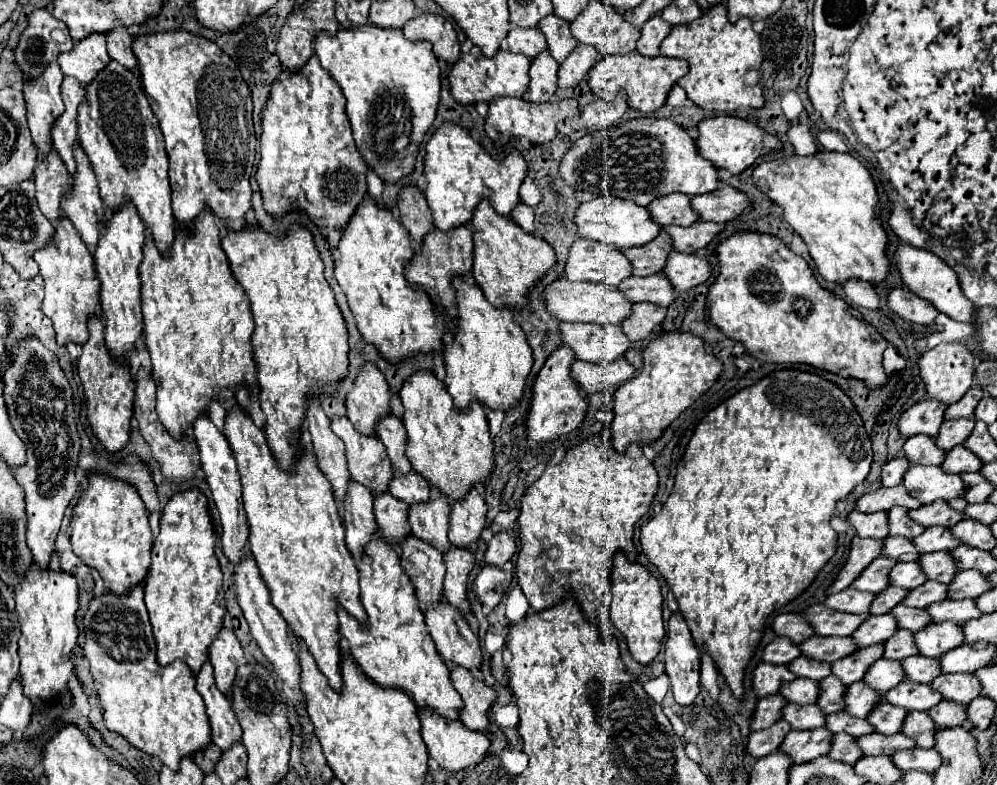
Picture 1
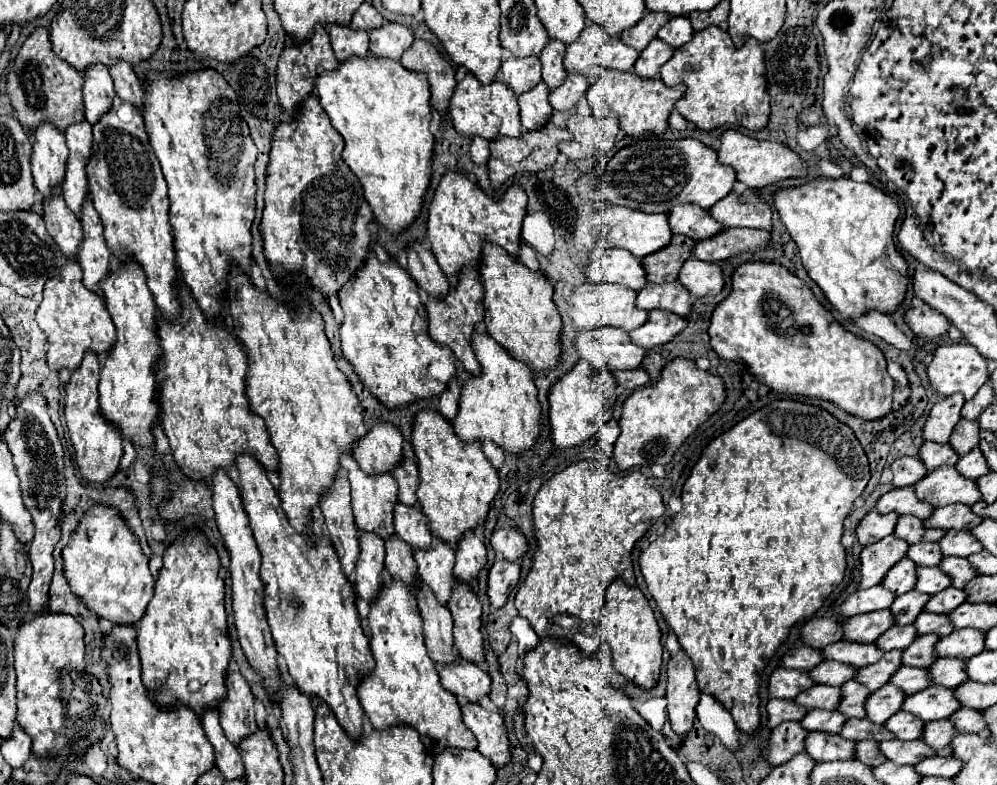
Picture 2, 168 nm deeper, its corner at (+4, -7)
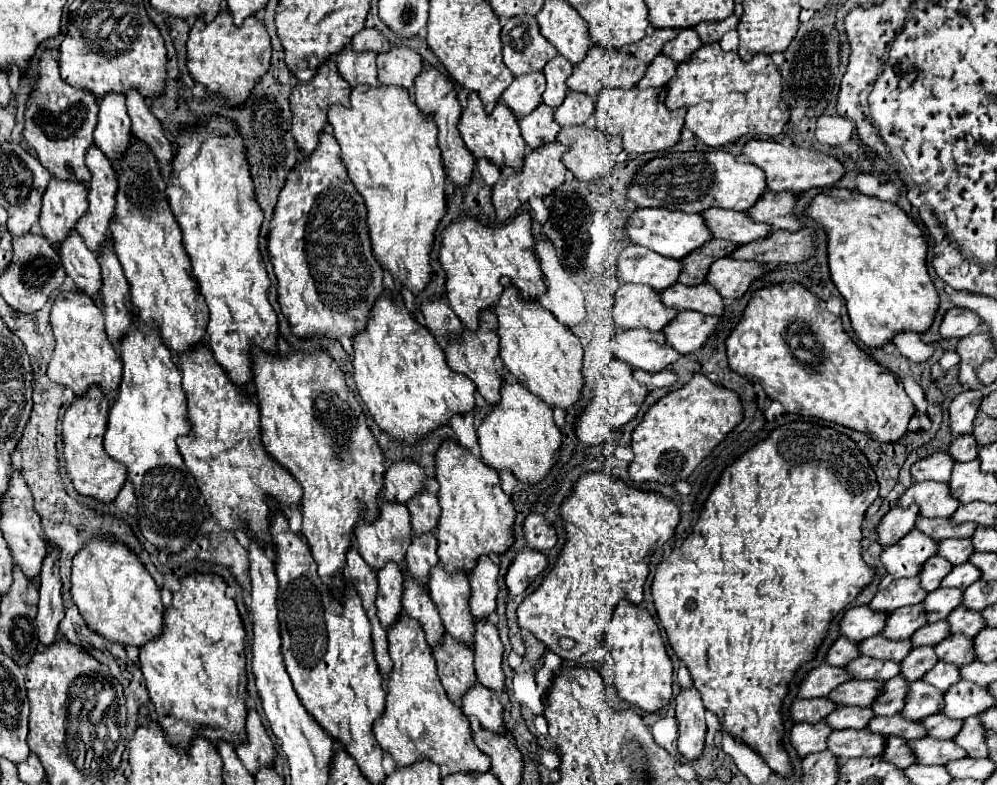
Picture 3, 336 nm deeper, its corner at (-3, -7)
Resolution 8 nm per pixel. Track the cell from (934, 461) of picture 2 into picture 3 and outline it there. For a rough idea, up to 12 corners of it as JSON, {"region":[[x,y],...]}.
{"region":[[973,435],[951,441],[949,453],[955,461],[973,461],[977,441]]}

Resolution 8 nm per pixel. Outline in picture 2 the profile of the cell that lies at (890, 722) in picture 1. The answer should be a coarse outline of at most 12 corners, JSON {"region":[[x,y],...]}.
{"region":[[898,711],[884,723],[896,739],[912,741],[922,737],[918,717]]}

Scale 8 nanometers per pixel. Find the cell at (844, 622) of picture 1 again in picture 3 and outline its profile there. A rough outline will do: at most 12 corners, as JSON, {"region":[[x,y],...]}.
{"region":[[923,605],[895,609],[881,635],[909,639],[927,617]]}

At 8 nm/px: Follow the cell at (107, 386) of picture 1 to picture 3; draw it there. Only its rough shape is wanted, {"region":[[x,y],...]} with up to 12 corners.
{"region":[[97,387],[65,411],[65,471],[79,495],[111,503],[127,479],[107,457],[111,401]]}

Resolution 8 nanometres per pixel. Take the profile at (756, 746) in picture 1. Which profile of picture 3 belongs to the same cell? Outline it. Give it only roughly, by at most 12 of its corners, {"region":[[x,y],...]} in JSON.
{"region":[[795,723],[791,743],[799,757],[827,749],[831,727]]}

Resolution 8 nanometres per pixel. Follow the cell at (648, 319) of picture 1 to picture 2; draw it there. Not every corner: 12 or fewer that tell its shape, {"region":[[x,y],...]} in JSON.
{"region":[[654,309],[648,321],[630,331],[634,345],[668,343],[686,319]]}

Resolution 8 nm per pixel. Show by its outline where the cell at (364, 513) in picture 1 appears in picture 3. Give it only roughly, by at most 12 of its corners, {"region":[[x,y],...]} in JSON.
{"region":[[397,563],[377,571],[377,615],[389,629],[401,615],[405,579]]}

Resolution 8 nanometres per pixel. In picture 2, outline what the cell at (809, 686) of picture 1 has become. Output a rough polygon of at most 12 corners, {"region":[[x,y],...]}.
{"region":[[814,685],[794,699],[810,709],[836,709],[840,687]]}

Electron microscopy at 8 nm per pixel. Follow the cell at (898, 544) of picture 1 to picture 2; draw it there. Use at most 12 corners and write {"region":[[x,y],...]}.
{"region":[[916,543],[906,557],[916,565],[934,567],[942,553],[936,543]]}

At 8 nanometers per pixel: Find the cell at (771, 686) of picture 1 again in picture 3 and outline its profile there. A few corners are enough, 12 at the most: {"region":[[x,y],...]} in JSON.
{"region":[[823,663],[799,687],[799,697],[825,697],[851,681],[845,667]]}

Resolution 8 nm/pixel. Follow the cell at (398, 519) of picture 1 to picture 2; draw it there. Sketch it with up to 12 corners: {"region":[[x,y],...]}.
{"region":[[388,537],[386,571],[408,587],[418,577],[412,549]]}

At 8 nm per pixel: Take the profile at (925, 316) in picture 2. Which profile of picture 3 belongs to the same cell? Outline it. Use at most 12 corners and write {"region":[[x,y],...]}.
{"region":[[969,309],[947,311],[941,337],[967,337],[981,325]]}

